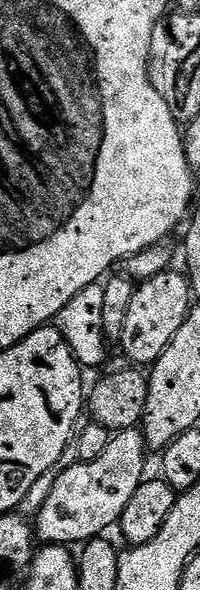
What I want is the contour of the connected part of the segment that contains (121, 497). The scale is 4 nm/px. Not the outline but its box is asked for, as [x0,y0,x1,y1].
[34,427,146,545]

